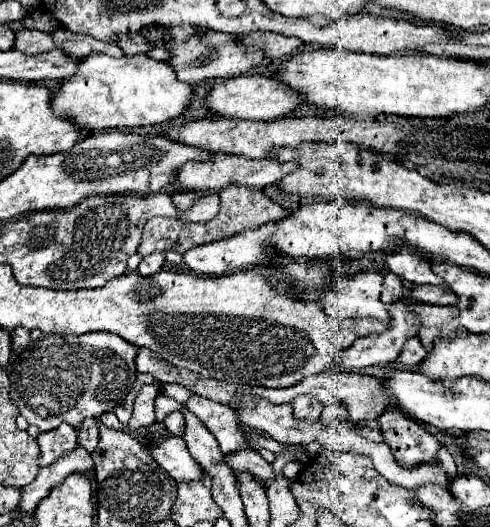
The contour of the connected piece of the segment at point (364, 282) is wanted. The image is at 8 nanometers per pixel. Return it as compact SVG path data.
M359 271L325 289L323 309L327 315L341 319L341 315L373 317L379 321L389 321L387 305L381 303L379 293L383 285L383 275L373 271Z

